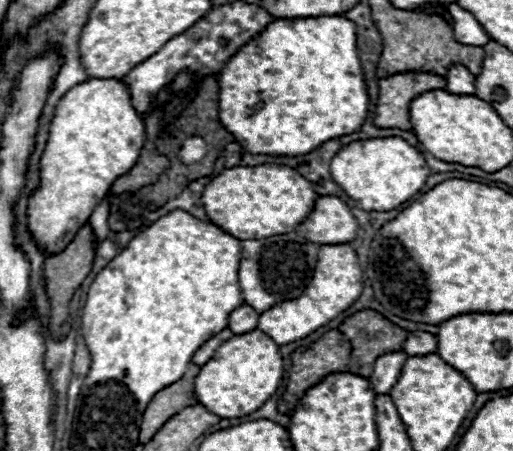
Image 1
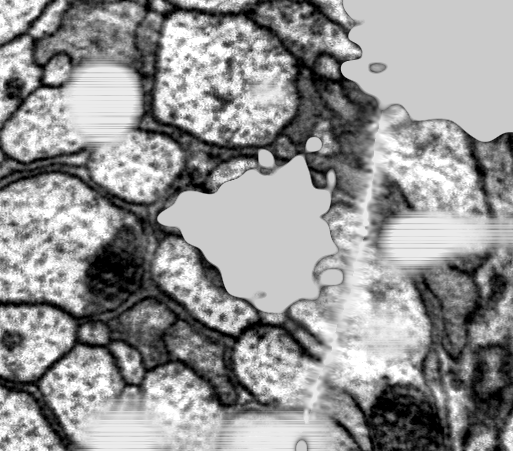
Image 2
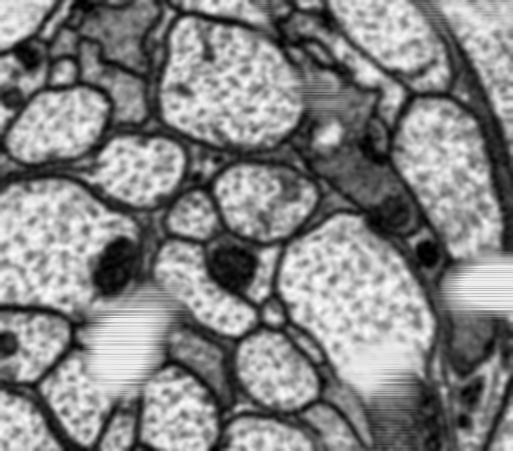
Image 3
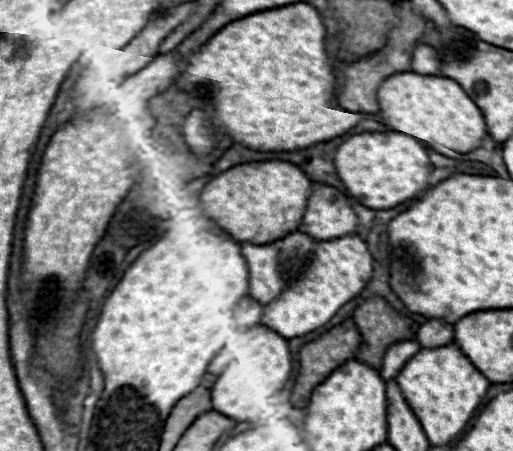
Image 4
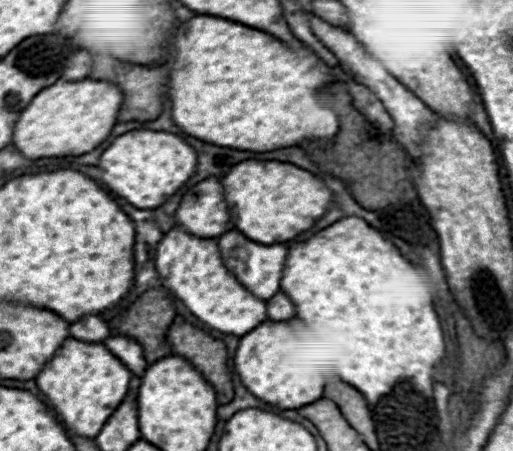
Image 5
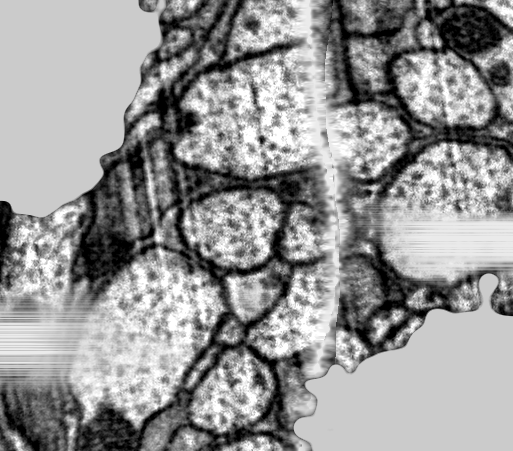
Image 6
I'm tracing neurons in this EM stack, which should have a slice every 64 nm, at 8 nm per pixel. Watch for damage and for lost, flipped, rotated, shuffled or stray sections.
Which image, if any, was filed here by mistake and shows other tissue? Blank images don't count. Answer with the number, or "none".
none

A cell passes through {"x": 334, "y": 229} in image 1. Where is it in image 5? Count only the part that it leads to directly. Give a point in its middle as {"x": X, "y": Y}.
{"x": 202, "y": 212}

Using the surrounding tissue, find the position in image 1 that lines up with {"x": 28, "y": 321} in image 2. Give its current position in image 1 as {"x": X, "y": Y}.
{"x": 486, "y": 328}

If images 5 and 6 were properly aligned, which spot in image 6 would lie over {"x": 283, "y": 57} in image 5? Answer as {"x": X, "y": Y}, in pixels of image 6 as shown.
{"x": 229, "y": 84}

